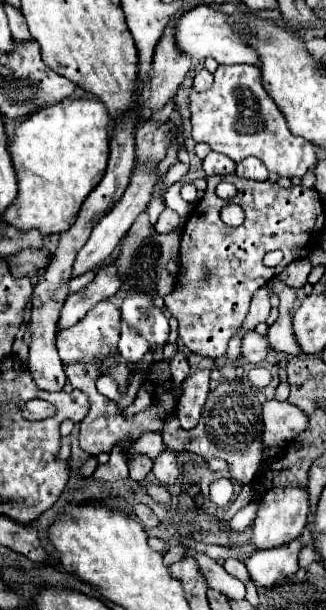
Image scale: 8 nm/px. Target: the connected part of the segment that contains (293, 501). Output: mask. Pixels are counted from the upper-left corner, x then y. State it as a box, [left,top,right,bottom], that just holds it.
[252,485,308,549]

